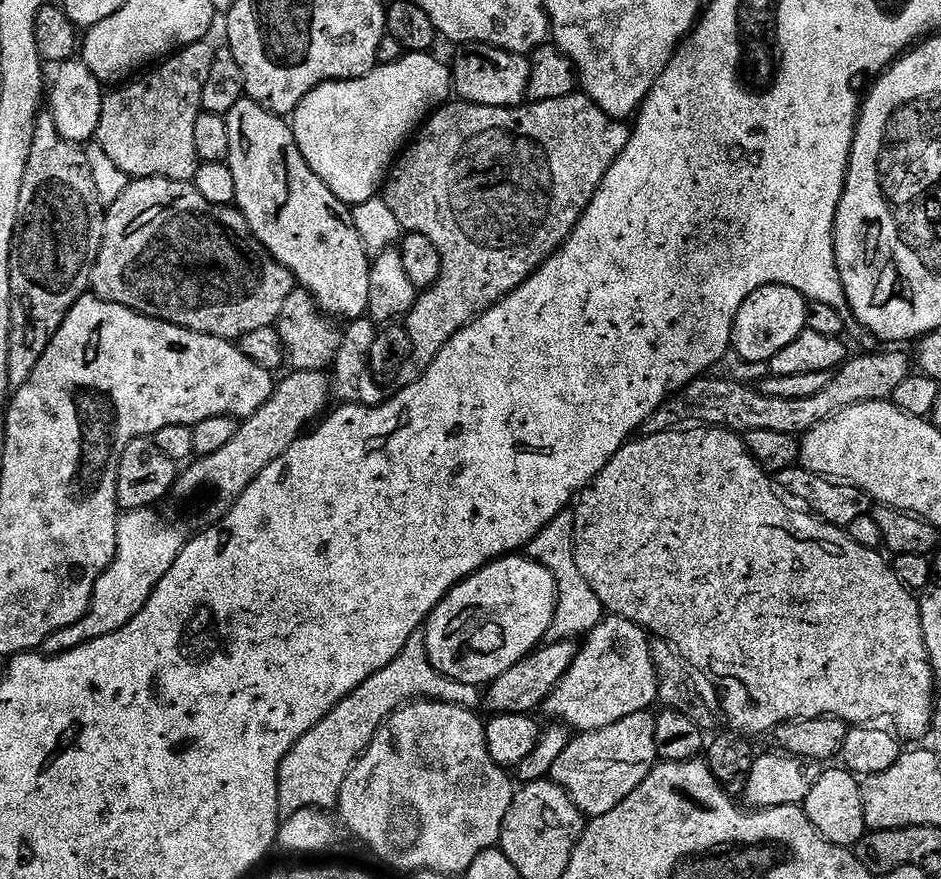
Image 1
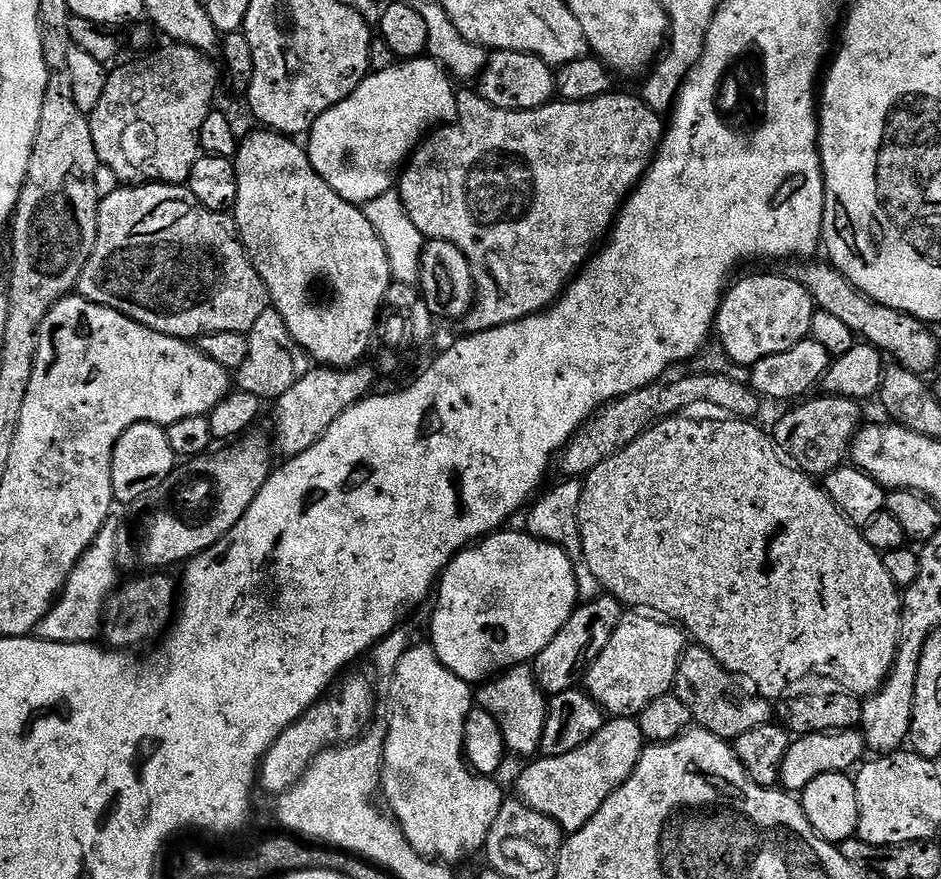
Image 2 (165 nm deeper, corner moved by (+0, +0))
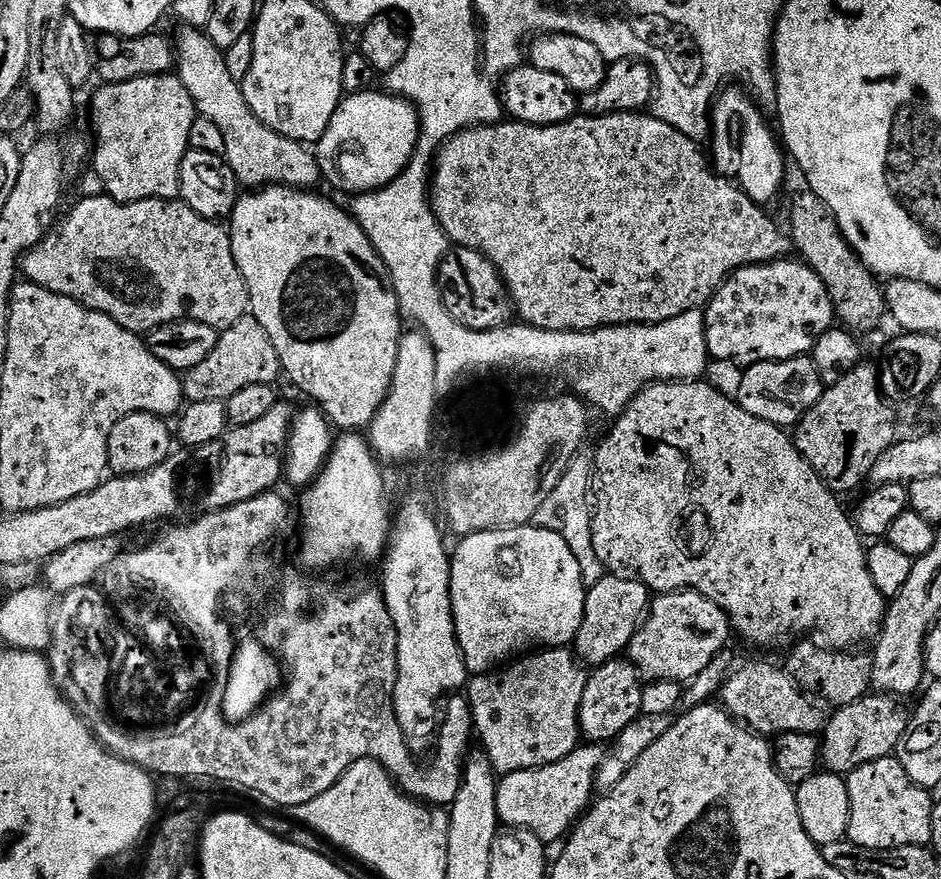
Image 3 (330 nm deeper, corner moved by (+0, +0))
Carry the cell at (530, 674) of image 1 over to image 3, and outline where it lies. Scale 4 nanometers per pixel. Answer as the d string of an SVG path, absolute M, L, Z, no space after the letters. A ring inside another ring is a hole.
M605 574L597 584L587 589L587 594L582 626L574 641L574 652L585 665L595 666L617 659L627 649L649 611L650 589L631 575Z

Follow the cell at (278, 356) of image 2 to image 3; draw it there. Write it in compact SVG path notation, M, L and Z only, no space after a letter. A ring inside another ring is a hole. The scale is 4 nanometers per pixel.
M249 314L238 322L234 322L234 326L223 329L220 332L218 346L214 346L210 358L203 360L199 366L194 366L194 370L190 370L183 377L184 394L191 402L210 402L211 400L226 402L231 396L238 394L238 390L246 390L246 386L254 386L255 384L275 385L276 379L281 379L281 376L280 359L278 358L278 350L274 350L274 342L270 342L270 336L266 334L266 330L262 330L260 323Z

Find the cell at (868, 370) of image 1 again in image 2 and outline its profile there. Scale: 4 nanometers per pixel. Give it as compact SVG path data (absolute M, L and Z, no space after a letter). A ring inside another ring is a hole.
M684 376L681 380L676 380L673 384L664 384L665 382L657 382L643 388L642 390L634 390L634 394L626 394L622 398L612 401L611 404L605 404L571 440L568 441L567 448L558 456L558 468L565 473L568 478L584 478L589 472L593 472L602 462L606 462L610 458L614 458L623 448L630 446L643 432L649 432L653 424L670 420L681 415L683 408L692 408L695 404L709 404L712 408L721 408L721 413L727 414L732 418L751 421L756 418L760 412L761 397L752 391L747 383L739 384L736 380L731 380L728 376Z

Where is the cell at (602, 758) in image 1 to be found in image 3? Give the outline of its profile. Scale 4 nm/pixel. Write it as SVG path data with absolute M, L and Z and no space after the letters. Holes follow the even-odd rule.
M578 746L566 758L562 758L550 766L507 773L496 786L496 812L500 815L501 825L508 828L525 828L545 842L560 839L563 841L569 835L573 825L583 817L589 807L588 798L591 795L593 797L596 787L596 771L600 768L602 755L601 749L596 748L599 747Z

